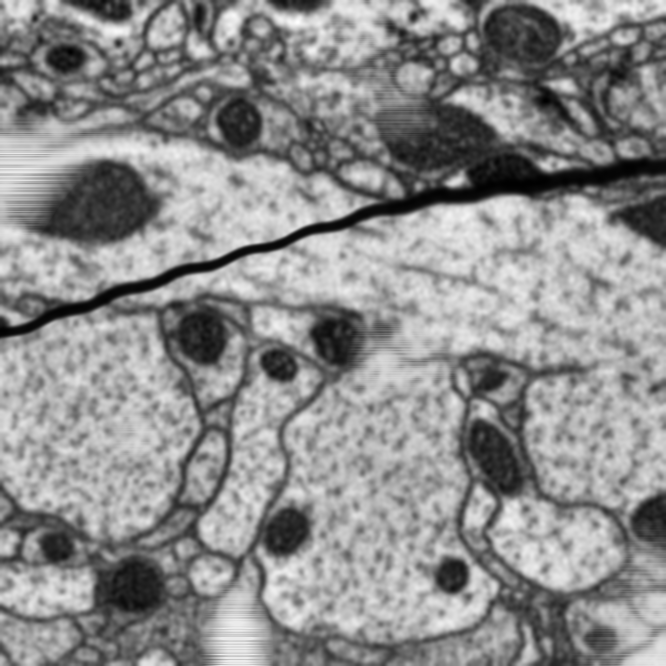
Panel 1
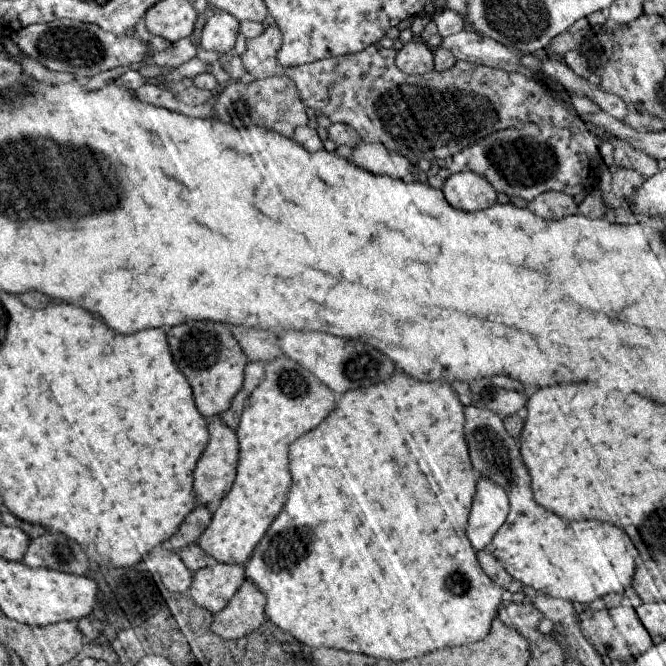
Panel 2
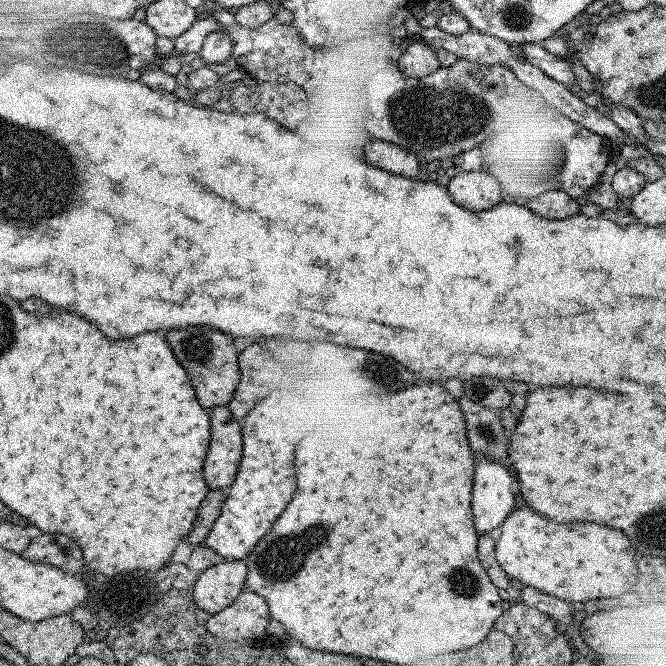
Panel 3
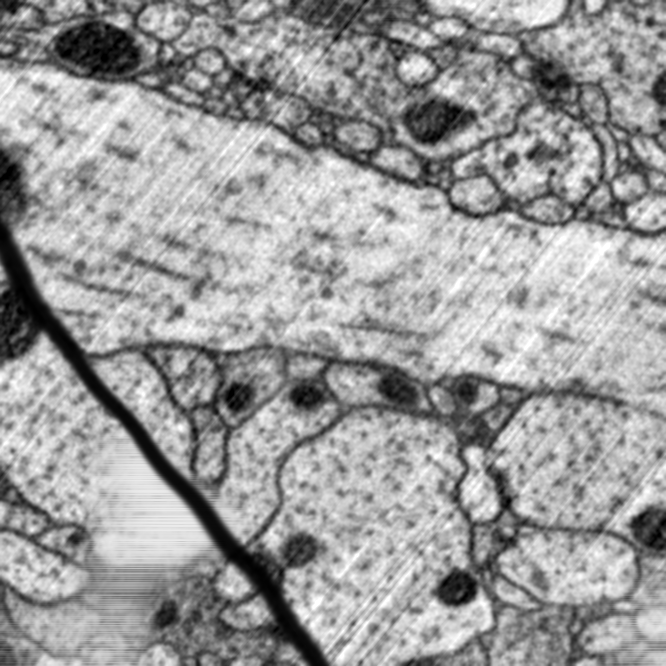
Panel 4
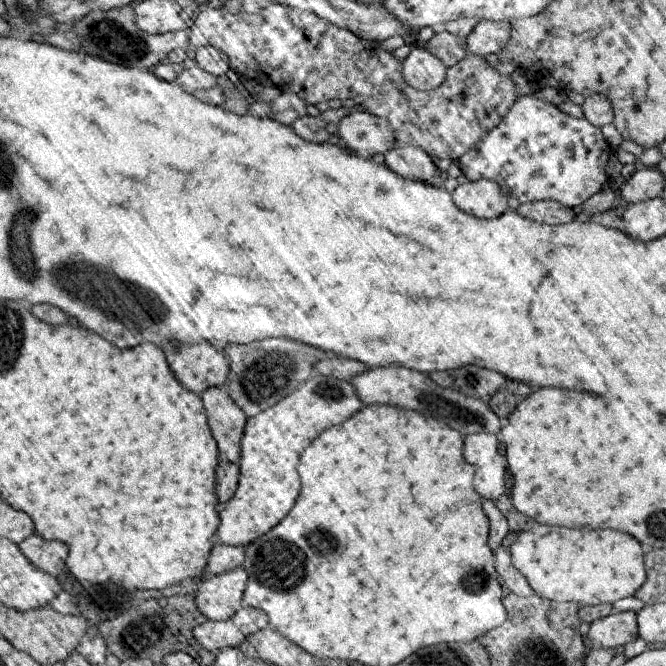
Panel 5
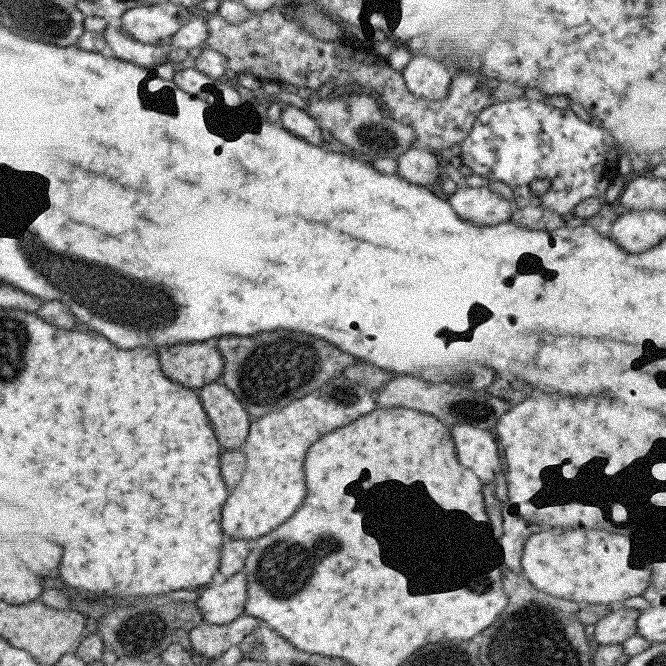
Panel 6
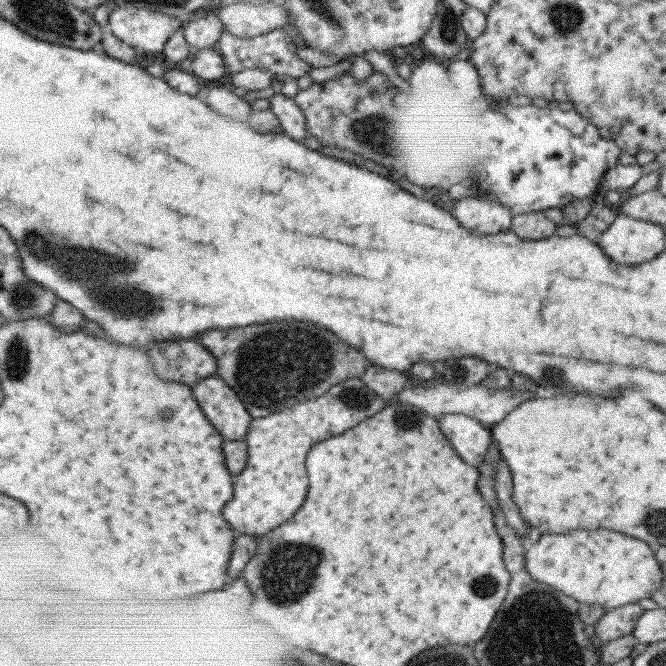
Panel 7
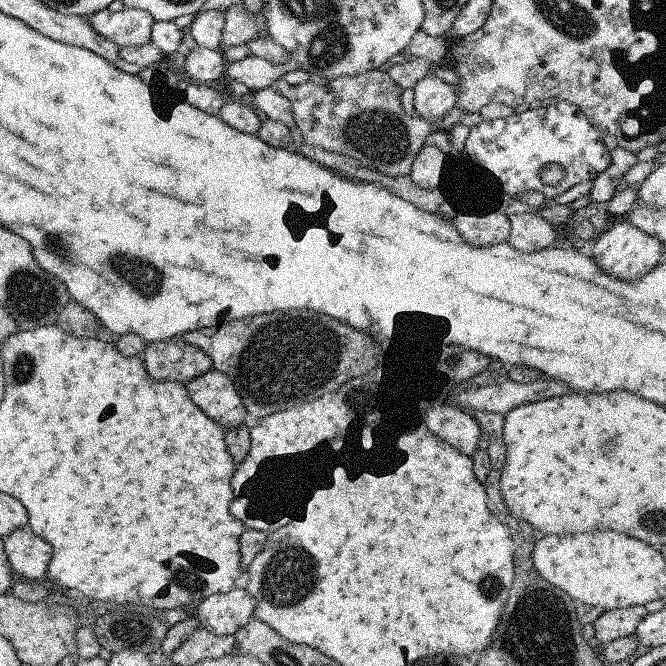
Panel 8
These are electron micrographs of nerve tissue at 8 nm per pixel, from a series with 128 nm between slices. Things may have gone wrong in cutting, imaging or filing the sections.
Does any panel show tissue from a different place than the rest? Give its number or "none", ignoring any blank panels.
none

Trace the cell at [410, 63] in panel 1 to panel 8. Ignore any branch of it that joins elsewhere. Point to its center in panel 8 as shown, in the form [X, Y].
[432, 100]

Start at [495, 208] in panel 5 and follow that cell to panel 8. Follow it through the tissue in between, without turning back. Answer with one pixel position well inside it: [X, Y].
[483, 227]

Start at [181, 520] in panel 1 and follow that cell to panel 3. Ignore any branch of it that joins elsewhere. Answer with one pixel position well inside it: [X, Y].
[209, 510]

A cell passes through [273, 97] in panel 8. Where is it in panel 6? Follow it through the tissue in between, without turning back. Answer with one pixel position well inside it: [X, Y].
[293, 119]

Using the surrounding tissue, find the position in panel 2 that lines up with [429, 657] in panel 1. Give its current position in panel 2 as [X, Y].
[430, 663]

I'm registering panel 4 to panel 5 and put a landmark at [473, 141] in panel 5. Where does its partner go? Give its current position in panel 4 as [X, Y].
[468, 144]

